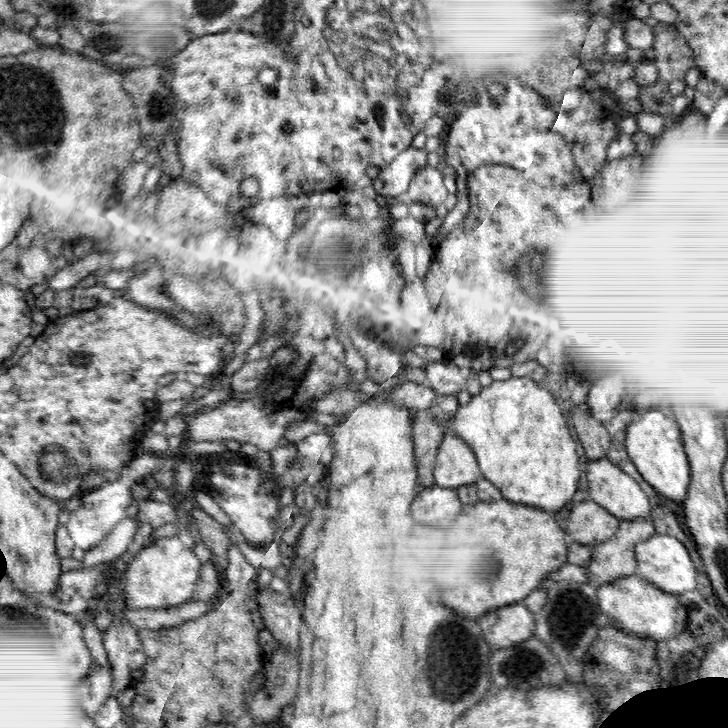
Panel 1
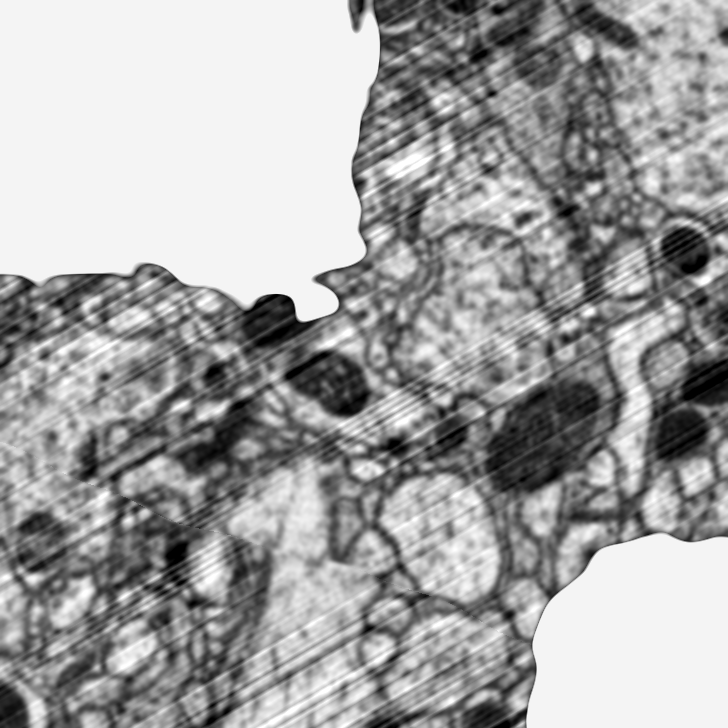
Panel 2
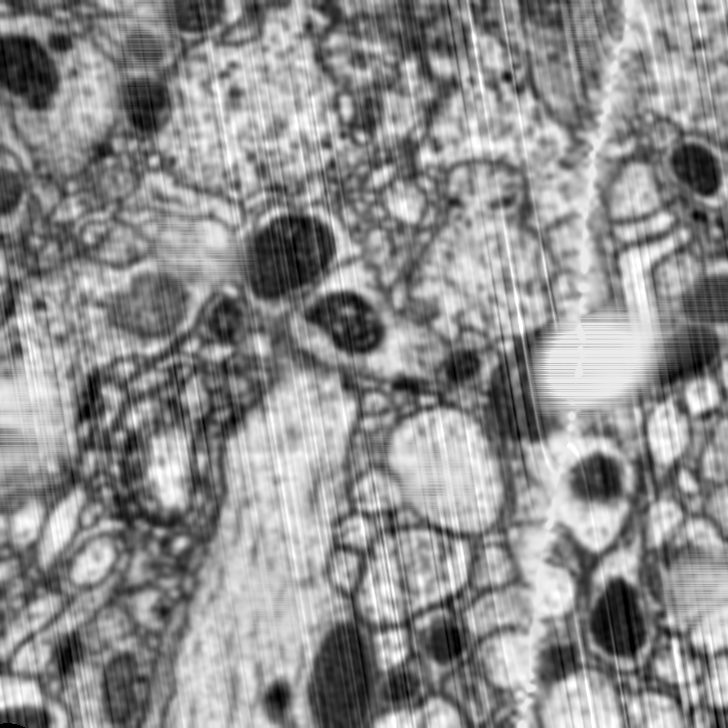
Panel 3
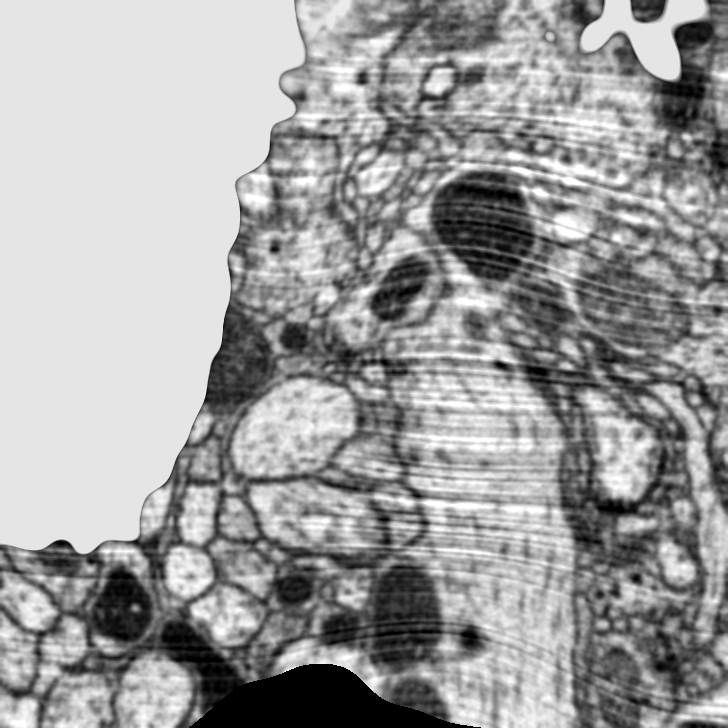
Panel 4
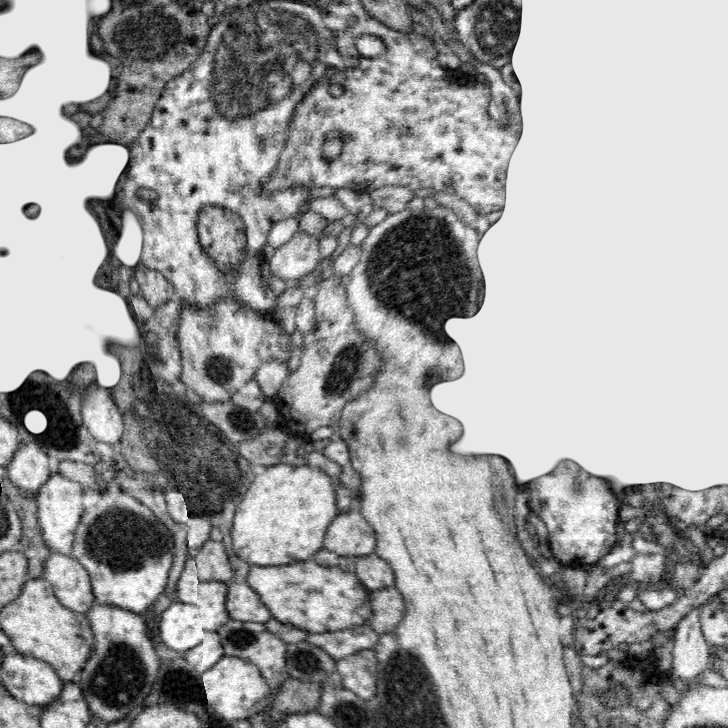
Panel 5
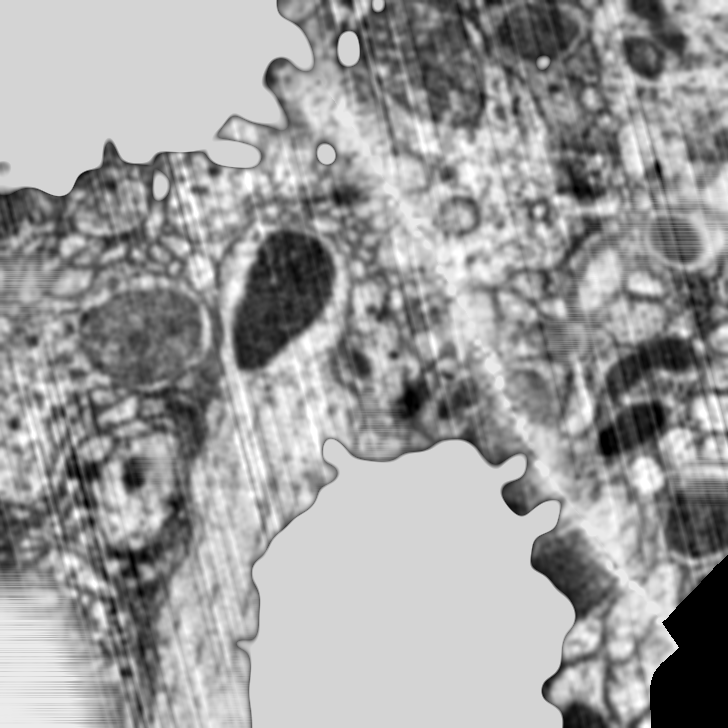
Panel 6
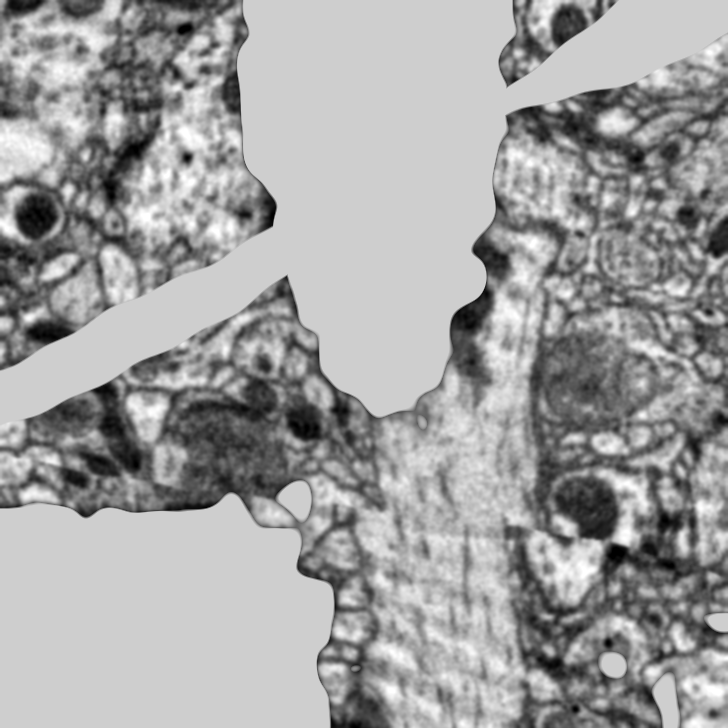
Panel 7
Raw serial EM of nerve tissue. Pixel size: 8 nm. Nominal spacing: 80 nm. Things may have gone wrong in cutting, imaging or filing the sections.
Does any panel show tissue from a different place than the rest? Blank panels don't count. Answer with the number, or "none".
none

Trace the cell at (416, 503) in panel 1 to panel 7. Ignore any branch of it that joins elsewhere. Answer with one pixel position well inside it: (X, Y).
(352, 596)

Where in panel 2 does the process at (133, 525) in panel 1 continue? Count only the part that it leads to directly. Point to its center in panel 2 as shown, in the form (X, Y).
(65, 642)

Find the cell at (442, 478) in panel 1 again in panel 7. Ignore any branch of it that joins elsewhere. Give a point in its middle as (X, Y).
(337, 549)

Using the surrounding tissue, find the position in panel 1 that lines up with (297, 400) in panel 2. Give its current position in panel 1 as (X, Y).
(365, 346)

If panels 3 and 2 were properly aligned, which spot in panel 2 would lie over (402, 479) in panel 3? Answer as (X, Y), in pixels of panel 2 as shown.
(397, 542)

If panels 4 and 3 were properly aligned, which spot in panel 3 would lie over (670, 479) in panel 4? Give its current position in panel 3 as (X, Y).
(112, 491)

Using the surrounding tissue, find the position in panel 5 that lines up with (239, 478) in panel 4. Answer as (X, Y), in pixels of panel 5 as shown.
(245, 569)

